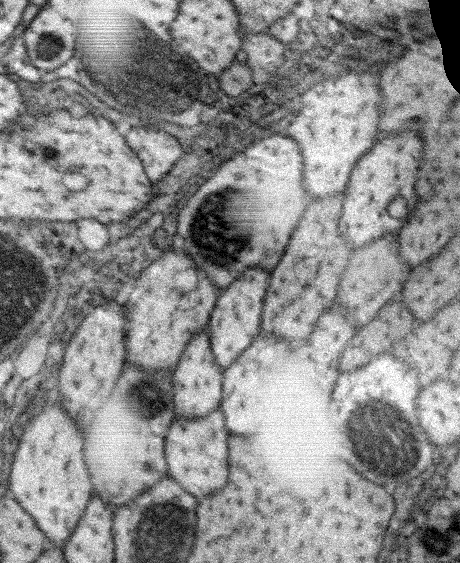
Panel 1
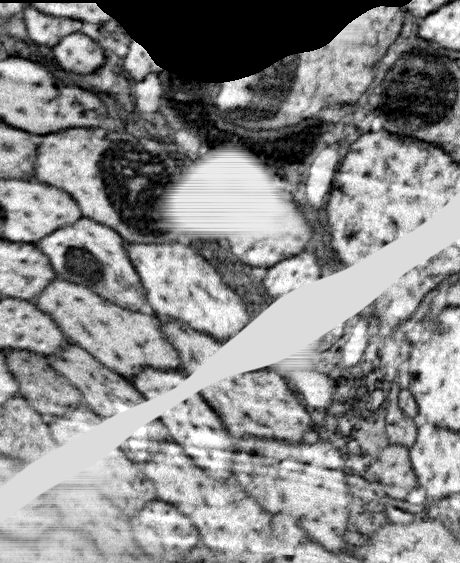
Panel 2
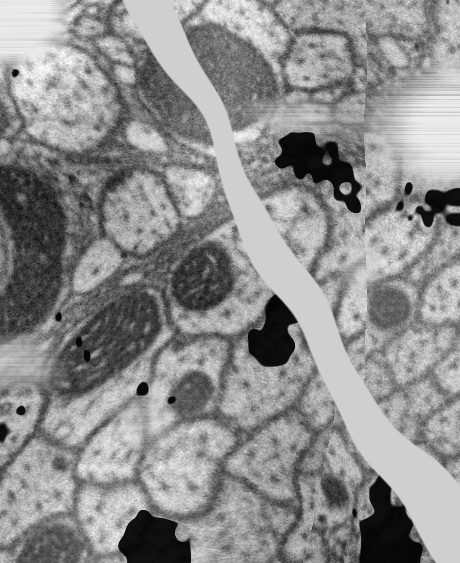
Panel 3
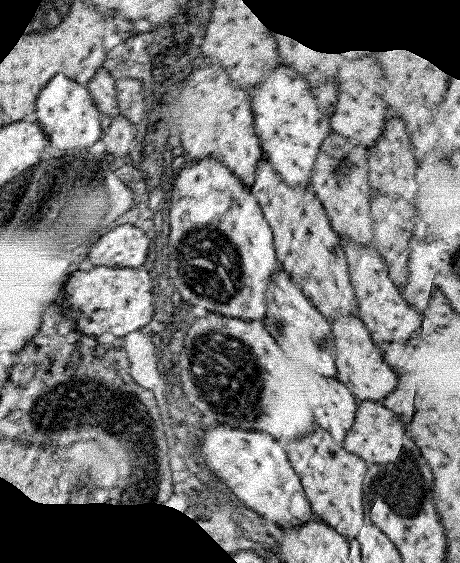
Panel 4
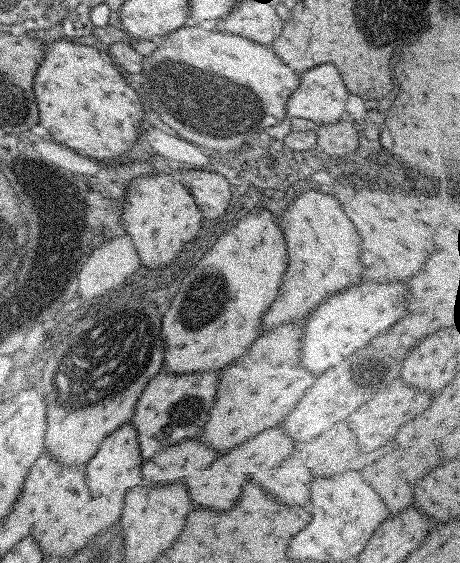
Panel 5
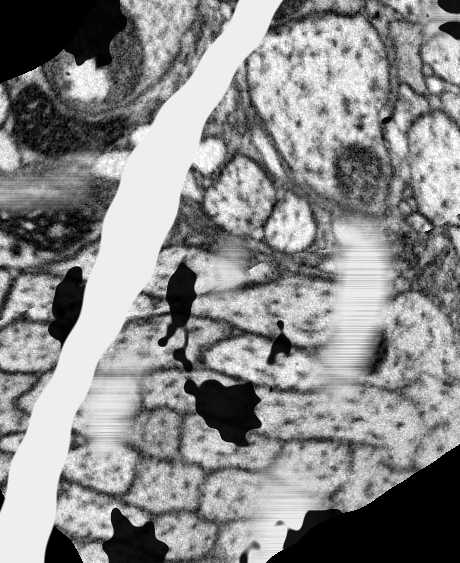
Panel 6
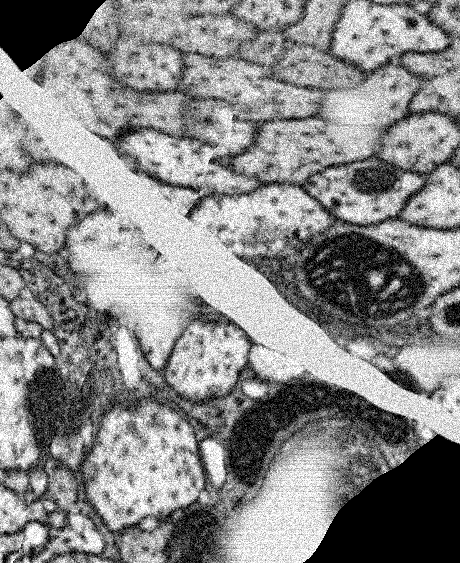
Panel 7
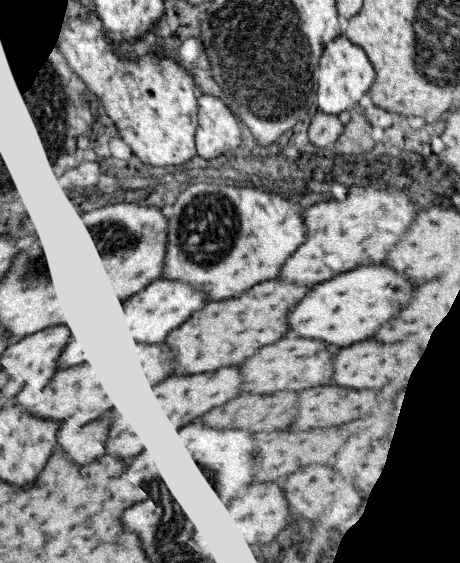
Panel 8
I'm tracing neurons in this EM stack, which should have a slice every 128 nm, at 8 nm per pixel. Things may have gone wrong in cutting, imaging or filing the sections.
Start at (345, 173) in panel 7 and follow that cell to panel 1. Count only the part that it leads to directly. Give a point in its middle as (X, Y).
(237, 319)

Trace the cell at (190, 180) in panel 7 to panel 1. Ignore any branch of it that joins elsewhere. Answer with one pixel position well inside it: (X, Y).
(390, 170)

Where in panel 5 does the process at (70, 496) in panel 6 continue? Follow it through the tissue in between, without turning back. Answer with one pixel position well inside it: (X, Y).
(394, 542)

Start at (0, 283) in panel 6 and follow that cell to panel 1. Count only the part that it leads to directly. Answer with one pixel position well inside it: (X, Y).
(197, 381)

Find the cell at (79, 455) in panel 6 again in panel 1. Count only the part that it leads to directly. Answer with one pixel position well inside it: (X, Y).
(371, 421)

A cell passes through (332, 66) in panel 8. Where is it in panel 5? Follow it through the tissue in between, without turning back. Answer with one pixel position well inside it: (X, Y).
(322, 97)

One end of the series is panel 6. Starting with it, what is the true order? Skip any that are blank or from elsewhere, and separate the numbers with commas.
6, 2, 7, 5, 3, 4, 8, 1

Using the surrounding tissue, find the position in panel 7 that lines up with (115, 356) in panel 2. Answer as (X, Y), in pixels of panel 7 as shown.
(299, 129)

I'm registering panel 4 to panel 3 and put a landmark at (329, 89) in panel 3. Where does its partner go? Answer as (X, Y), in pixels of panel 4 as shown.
(110, 107)

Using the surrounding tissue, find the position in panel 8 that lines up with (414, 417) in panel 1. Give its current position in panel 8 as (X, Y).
(239, 489)

